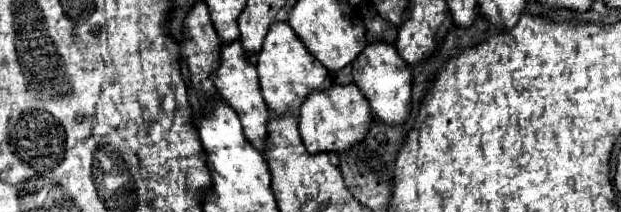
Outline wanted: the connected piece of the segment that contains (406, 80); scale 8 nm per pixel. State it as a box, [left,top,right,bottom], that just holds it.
[353,39,411,125]

